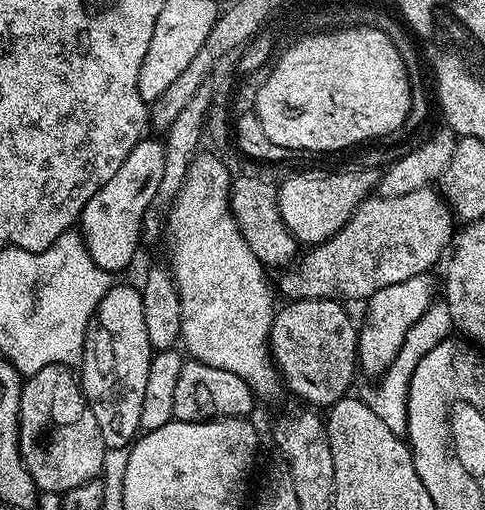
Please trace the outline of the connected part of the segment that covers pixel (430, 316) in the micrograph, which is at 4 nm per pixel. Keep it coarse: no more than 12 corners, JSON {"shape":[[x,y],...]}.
{"shape":[[448,306],[410,327],[394,363],[366,393],[374,415],[404,437],[414,367],[449,340]]}

